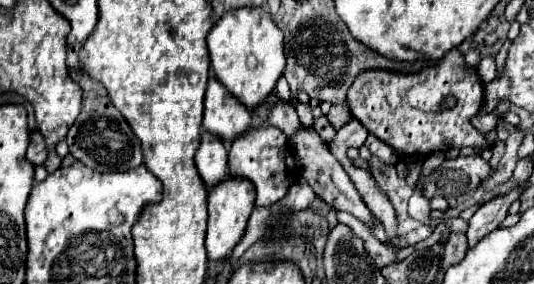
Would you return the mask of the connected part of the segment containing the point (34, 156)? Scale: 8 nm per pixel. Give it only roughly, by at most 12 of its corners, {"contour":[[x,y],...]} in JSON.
{"contour":[[39,131],[31,133],[27,161],[43,165],[47,147]]}

